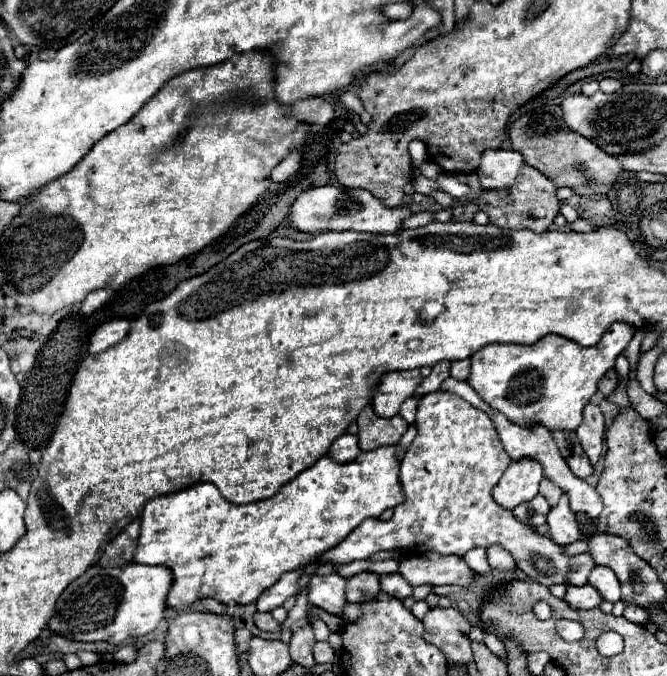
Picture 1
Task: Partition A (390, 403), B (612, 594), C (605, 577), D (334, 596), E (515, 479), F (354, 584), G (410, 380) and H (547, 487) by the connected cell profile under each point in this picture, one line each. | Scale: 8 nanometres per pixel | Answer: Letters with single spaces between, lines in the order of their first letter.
A G
B C
D
E
F
H

